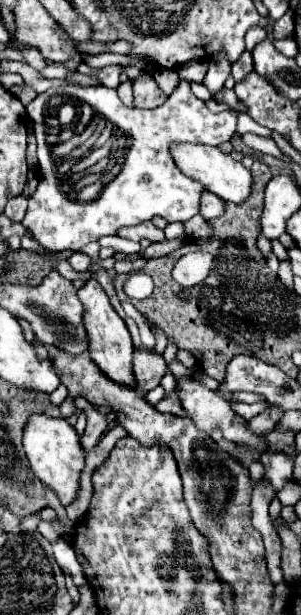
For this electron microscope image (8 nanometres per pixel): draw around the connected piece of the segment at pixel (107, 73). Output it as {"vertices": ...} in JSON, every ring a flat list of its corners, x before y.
{"vertices":[[81,62,77,70,79,70,81,74,85,74,85,76,91,76,91,78,99,80,99,82,101,82,101,84,105,84,105,86,111,86,111,88,117,88,117,86,119,86,119,74,121,74,121,66,91,68,91,66,87,66,85,62]]}

